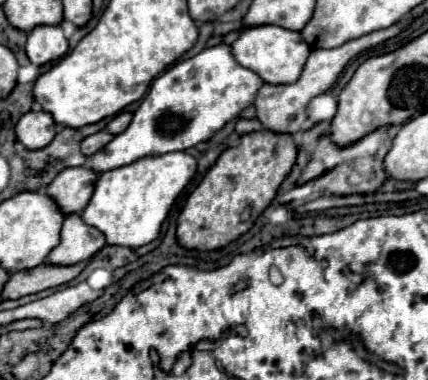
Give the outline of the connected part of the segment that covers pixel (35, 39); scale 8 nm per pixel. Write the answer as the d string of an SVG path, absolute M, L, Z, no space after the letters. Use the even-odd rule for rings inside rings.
M41 25L29 33L25 51L27 51L29 61L41 67L55 59L61 59L67 53L67 39L59 25L57 27Z

